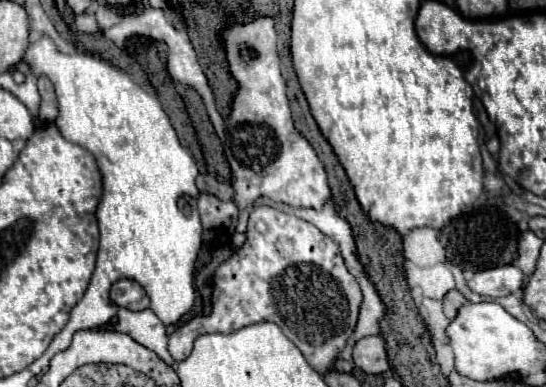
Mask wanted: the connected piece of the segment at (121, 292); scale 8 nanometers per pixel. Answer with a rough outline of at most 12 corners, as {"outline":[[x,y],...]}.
{"outline":[[128,278],[118,280],[110,292],[118,306],[144,310],[150,300],[144,288]]}

